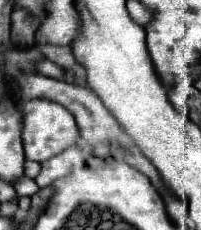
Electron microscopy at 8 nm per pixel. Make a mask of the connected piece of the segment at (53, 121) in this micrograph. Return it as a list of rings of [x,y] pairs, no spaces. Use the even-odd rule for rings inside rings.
[[[34,98],[28,100],[26,104],[22,104],[22,114],[24,114],[24,126],[22,126],[22,140],[24,140],[24,154],[26,160],[34,160],[34,162],[44,162],[56,154],[60,154],[62,150],[78,144],[80,134],[76,128],[76,120],[70,114],[70,110],[66,110],[62,104],[54,102],[54,100],[46,100],[46,98]]]

